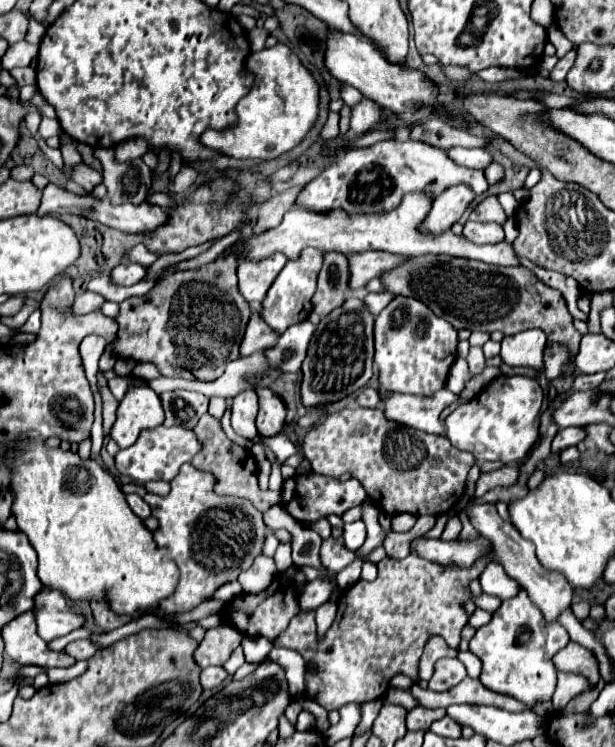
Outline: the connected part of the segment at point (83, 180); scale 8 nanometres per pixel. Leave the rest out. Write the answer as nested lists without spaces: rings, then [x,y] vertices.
[[[78,163],[78,165],[74,165],[74,167],[72,167],[70,179],[72,179],[74,183],[82,185],[82,187],[90,193],[90,191],[92,191],[92,187],[94,187],[94,185],[98,185],[98,183],[102,181],[102,175],[100,175],[96,169],[88,167],[86,163]]]

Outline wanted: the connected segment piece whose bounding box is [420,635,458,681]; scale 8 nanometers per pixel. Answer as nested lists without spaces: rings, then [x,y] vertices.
[[[430,637],[426,647],[424,647],[424,655],[420,659],[420,679],[422,681],[428,681],[432,675],[434,675],[434,665],[438,659],[444,659],[444,657],[458,657],[458,649],[452,649],[448,647],[448,643],[442,639],[442,637]]]

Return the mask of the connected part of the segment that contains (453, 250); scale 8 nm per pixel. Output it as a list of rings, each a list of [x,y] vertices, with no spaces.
[[[408,193],[404,195],[402,203],[398,209],[392,213],[380,213],[380,217],[348,217],[346,213],[308,213],[306,209],[296,209],[292,207],[282,223],[274,229],[254,233],[246,239],[240,239],[238,243],[242,245],[242,251],[236,251],[236,245],[230,245],[224,249],[222,257],[236,255],[238,259],[248,259],[248,261],[260,261],[266,259],[274,253],[284,253],[290,261],[296,261],[306,247],[316,247],[320,251],[338,251],[338,253],[362,253],[370,249],[380,249],[388,253],[408,253],[408,255],[426,255],[426,253],[446,253],[446,255],[456,255],[456,257],[466,257],[466,259],[480,259],[484,263],[492,265],[518,265],[516,253],[512,245],[508,243],[496,243],[496,245],[474,245],[464,237],[454,235],[452,231],[446,231],[442,235],[424,235],[418,231],[418,223],[428,215],[428,209],[432,205],[432,197],[424,193]]]

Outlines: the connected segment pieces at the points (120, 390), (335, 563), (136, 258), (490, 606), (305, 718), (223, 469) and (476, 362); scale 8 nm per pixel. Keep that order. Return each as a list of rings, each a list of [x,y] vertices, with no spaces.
[[[110,379],[110,381],[108,381],[108,387],[110,387],[112,395],[114,395],[118,401],[124,397],[124,393],[126,393],[126,389],[128,389],[130,385],[132,385],[132,383],[130,383],[130,381],[124,381],[124,379]]]
[[[328,537],[328,539],[324,539],[324,543],[322,543],[320,557],[322,557],[322,565],[324,565],[330,573],[338,573],[338,571],[344,569],[352,559],[356,559],[356,553],[352,553],[350,549],[346,549],[342,537]]]
[[[138,243],[138,245],[130,251],[130,255],[128,255],[128,257],[130,257],[130,261],[132,261],[132,263],[138,263],[138,265],[148,267],[148,265],[152,265],[160,255],[158,255],[158,253],[148,251],[144,243]]]
[[[486,593],[474,597],[474,605],[480,607],[480,609],[484,609],[484,611],[488,611],[488,613],[494,613],[496,607],[500,607],[500,603],[502,603],[502,601],[500,601],[498,597],[494,597],[494,595],[486,595]]]
[[[302,711],[298,715],[296,731],[312,731],[312,729],[316,729],[316,717],[310,711]]]
[[[204,413],[200,423],[192,431],[196,433],[198,441],[202,443],[202,449],[200,449],[200,453],[194,455],[192,465],[196,465],[198,469],[216,473],[216,479],[218,479],[216,491],[218,493],[248,497],[256,505],[256,509],[260,509],[260,511],[268,511],[272,505],[280,503],[280,497],[266,497],[264,495],[264,493],[272,493],[272,491],[260,491],[260,487],[258,487],[258,465],[256,465],[254,455],[228,439],[216,417],[212,417],[210,413]]]
[[[470,347],[470,353],[468,353],[466,361],[468,361],[468,365],[470,365],[470,373],[472,373],[472,375],[482,373],[484,367],[486,367],[486,357],[484,357],[484,353],[482,353],[482,347]]]

